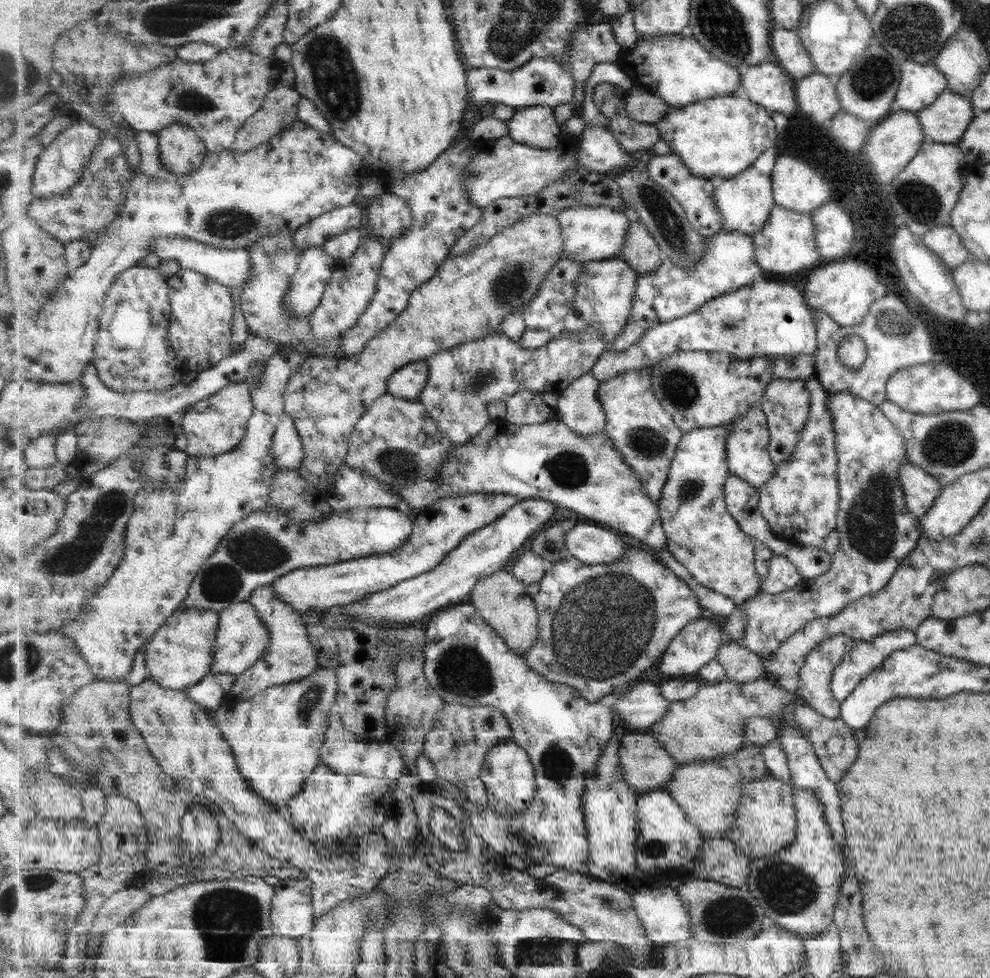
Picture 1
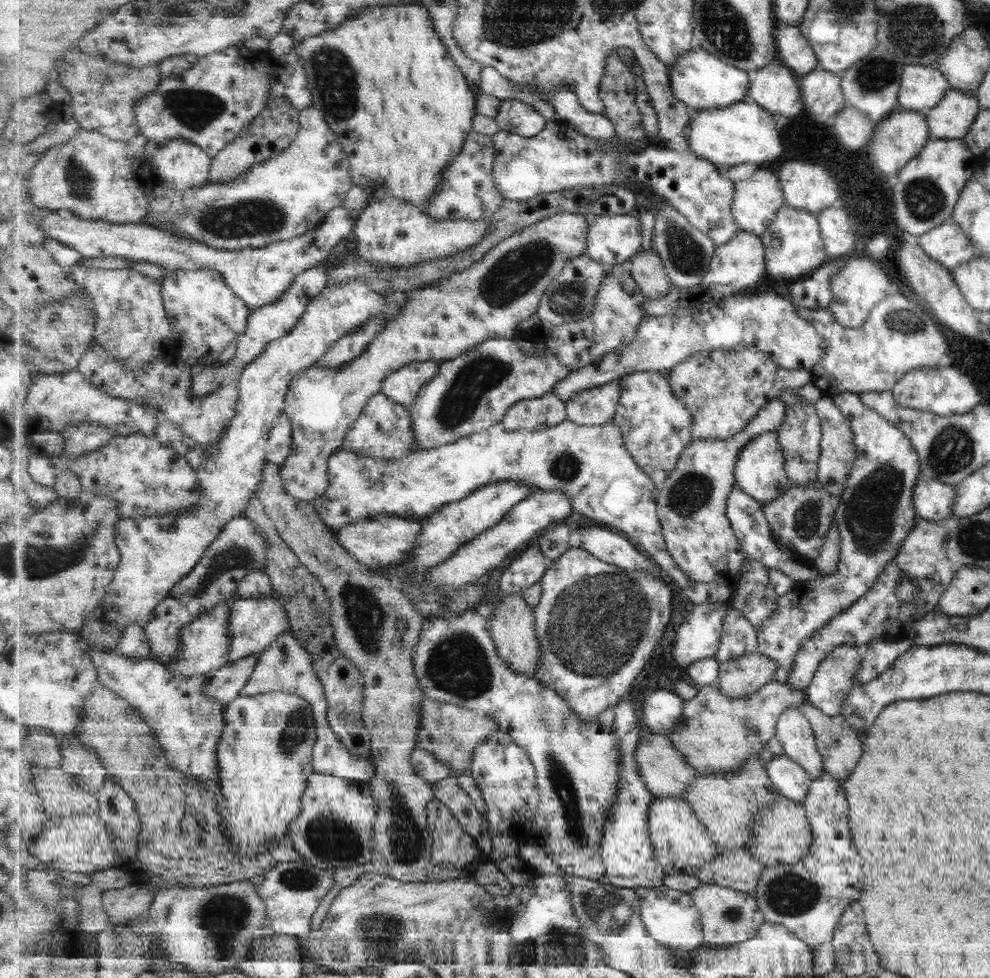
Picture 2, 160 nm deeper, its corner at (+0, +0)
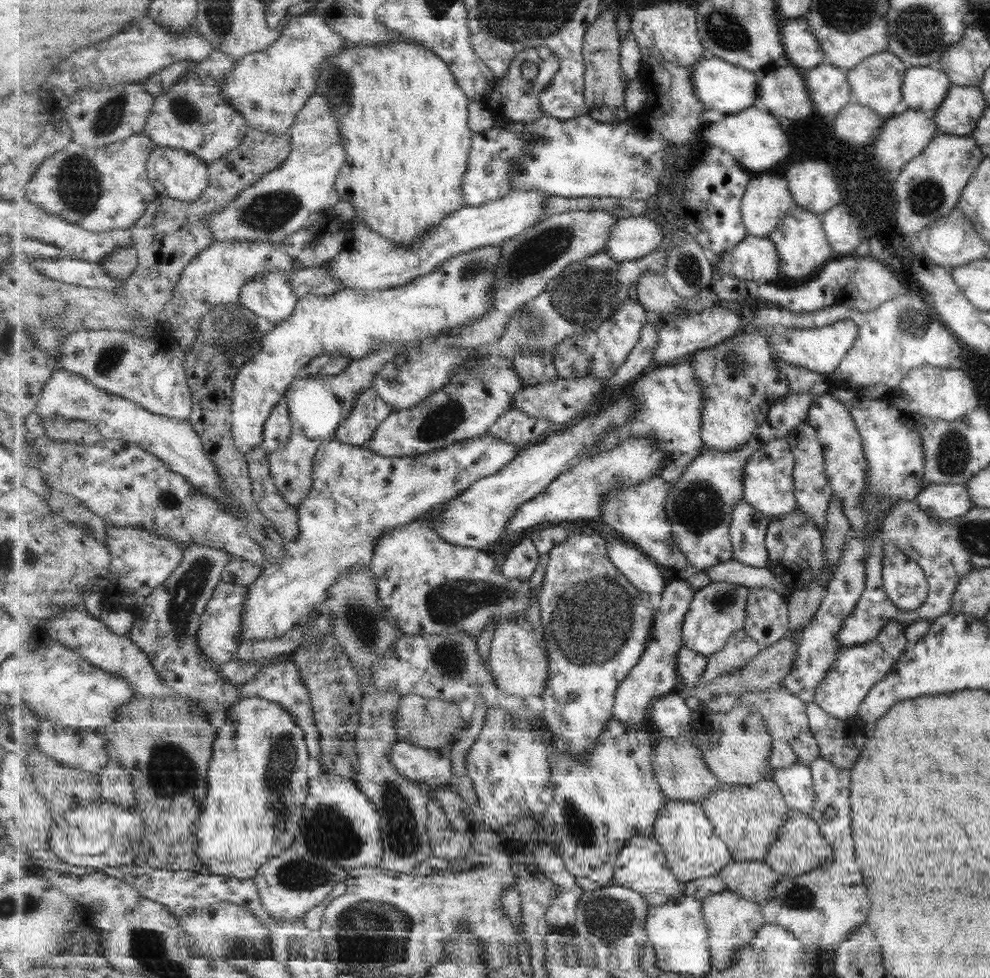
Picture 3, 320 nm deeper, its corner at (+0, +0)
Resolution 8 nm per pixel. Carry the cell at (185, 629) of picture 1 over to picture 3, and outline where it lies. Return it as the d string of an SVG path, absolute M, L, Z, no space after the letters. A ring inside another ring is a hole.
M221 581L209 599L208 610L200 619L198 639L204 653L217 664L224 665L238 656L244 640L243 614L248 602L249 587L237 583Z

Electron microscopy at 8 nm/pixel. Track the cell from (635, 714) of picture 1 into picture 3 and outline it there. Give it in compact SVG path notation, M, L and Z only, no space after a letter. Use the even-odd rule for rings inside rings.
M674 691L659 698L655 702L655 708L653 708L653 722L657 724L659 728L659 736L675 738L681 735L687 735L690 732L692 719L696 716L697 711L691 710L685 702L679 692Z

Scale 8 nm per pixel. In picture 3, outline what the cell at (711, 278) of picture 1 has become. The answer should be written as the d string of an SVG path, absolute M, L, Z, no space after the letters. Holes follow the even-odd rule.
M748 234L735 248L721 256L717 272L760 284L783 277L780 254L771 239Z

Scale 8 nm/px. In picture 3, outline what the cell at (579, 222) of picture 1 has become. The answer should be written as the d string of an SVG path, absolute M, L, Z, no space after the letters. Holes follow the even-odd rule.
M646 215L618 219L605 250L617 262L648 256L666 243L661 226Z

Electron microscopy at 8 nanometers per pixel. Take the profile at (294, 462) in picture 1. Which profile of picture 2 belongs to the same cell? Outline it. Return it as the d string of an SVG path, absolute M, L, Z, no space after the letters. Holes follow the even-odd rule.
M284 412L271 429L267 444L267 458L271 463L282 465L292 453L294 430L292 422Z

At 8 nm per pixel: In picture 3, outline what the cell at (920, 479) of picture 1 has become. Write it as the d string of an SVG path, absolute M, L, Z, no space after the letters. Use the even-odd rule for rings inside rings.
M930 484L914 500L931 519L950 520L963 516L972 506L964 484Z

